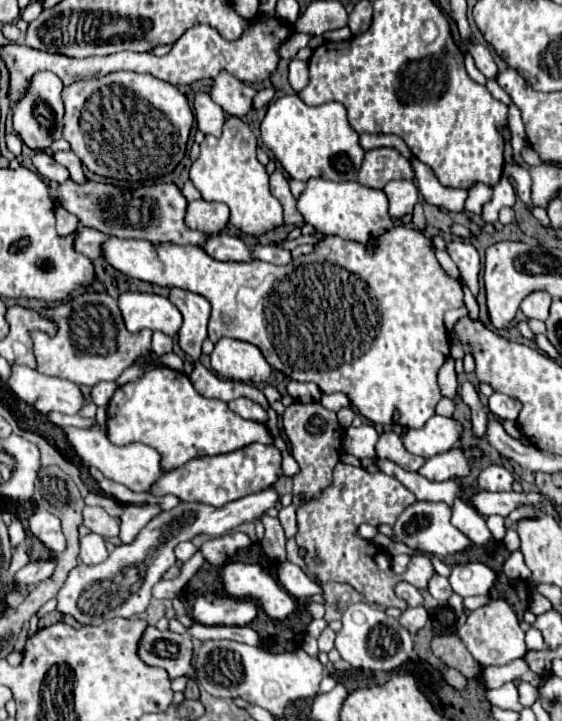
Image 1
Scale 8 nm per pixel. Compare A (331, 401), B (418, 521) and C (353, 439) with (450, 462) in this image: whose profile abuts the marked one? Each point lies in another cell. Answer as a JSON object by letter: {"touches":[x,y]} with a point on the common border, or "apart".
{"A":"apart","B":"apart","C":"apart"}

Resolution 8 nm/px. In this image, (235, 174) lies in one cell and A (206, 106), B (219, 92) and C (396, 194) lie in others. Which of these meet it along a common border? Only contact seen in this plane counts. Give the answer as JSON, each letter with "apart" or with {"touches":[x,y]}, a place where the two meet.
{"A":{"touches":[221,130]},"B":{"touches":[235,115]},"C":"apart"}

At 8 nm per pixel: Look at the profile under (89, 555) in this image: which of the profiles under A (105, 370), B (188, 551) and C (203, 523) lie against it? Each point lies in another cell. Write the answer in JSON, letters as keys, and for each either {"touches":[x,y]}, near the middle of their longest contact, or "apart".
{"A":"apart","B":"apart","C":{"touches":[95,563]}}

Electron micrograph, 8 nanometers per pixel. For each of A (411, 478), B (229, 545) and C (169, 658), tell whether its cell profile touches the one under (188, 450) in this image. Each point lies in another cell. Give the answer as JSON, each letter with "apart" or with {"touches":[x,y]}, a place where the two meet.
{"A":"apart","B":"apart","C":"apart"}

